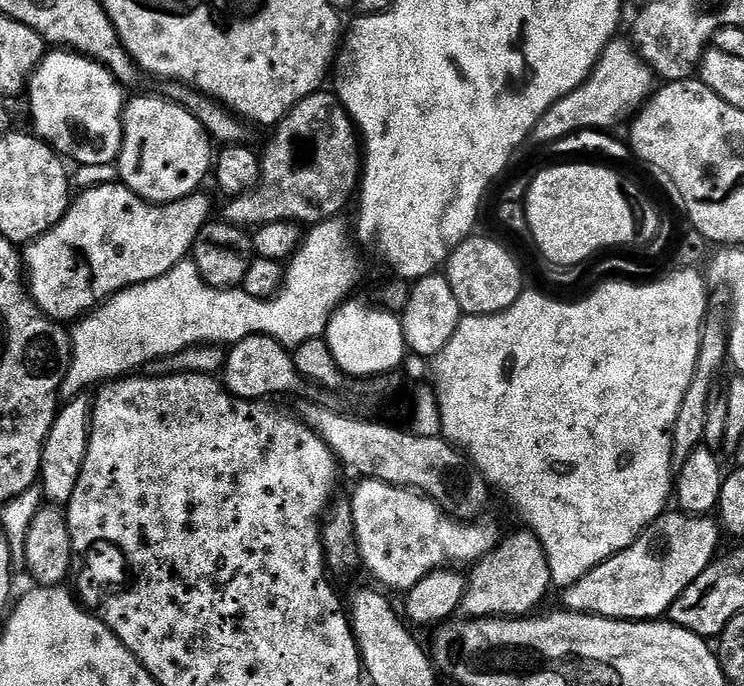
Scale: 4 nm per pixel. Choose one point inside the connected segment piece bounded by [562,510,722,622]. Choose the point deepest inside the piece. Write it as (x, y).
(640, 583)

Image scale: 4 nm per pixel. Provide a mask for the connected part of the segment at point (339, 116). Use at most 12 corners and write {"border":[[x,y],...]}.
{"border":[[331,91],[275,125],[260,182],[223,219],[255,230],[334,220],[362,141]]}

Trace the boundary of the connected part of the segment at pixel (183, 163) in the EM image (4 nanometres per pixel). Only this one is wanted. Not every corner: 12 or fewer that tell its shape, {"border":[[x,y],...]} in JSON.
{"border":[[131,97],[119,179],[150,204],[197,191],[214,144],[183,103]]}

